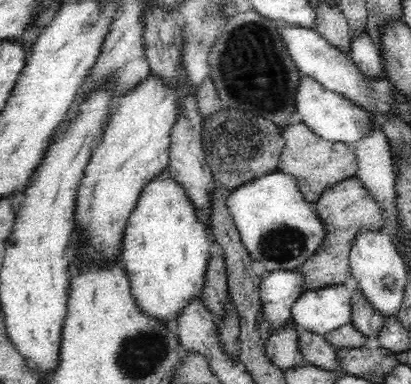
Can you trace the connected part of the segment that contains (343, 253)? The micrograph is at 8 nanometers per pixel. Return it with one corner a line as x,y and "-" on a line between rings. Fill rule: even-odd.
356,175
327,188
313,207
324,223
324,242
320,244
316,254
312,254
302,266
298,266
304,281
302,292
344,284
346,278
351,276
349,254
357,232
365,227
375,227
375,230
383,230
384,227
384,211
380,209
378,201
372,197
368,187
364,186

